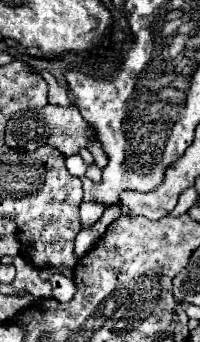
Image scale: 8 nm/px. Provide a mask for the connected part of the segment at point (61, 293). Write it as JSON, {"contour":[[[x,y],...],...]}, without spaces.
{"contour":[[[60,272],[52,274],[50,276],[50,284],[52,284],[52,296],[58,300],[58,302],[70,302],[76,288],[74,288],[74,282],[70,276],[64,276]]]}

